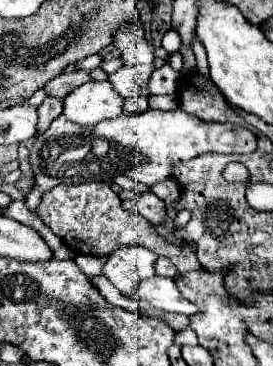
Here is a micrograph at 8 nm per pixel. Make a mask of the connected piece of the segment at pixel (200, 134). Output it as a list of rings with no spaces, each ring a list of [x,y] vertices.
[[[181,107],[175,111],[149,109],[141,115],[119,115],[111,121],[103,121],[93,127],[77,127],[75,123],[59,115],[51,127],[37,135],[31,147],[31,169],[35,175],[35,187],[27,195],[27,209],[37,211],[41,195],[59,185],[77,185],[89,181],[111,181],[117,175],[129,175],[133,181],[151,187],[157,181],[171,177],[177,163],[189,161],[203,153],[253,153],[257,137],[233,123],[201,121],[195,115],[185,113]]]

